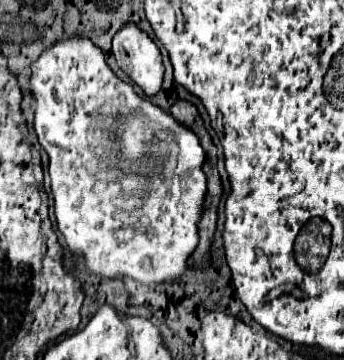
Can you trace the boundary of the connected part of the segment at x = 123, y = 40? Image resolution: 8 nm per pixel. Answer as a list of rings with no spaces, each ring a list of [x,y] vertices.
[[[126,22],[114,36],[112,54],[118,66],[128,72],[128,76],[144,88],[146,96],[152,96],[160,90],[164,66],[162,56],[154,40],[140,30],[138,24]]]

